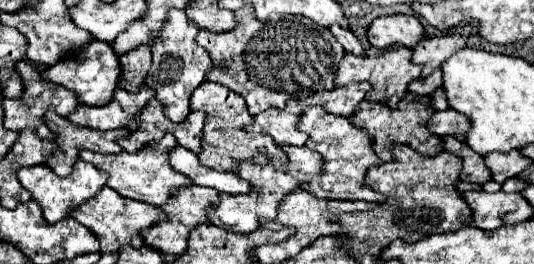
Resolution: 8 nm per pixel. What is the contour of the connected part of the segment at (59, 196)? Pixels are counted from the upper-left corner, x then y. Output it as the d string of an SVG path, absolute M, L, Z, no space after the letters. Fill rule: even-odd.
M79 160L75 164L73 174L67 176L67 178L59 178L45 164L31 166L31 168L21 168L17 172L17 178L33 194L33 198L41 204L43 216L49 224L57 224L57 222L65 220L69 216L69 212L73 212L73 208L79 208L85 200L91 200L93 196L97 196L97 192L105 186L105 172L101 172L99 168L93 168L93 164L87 164L83 160Z

